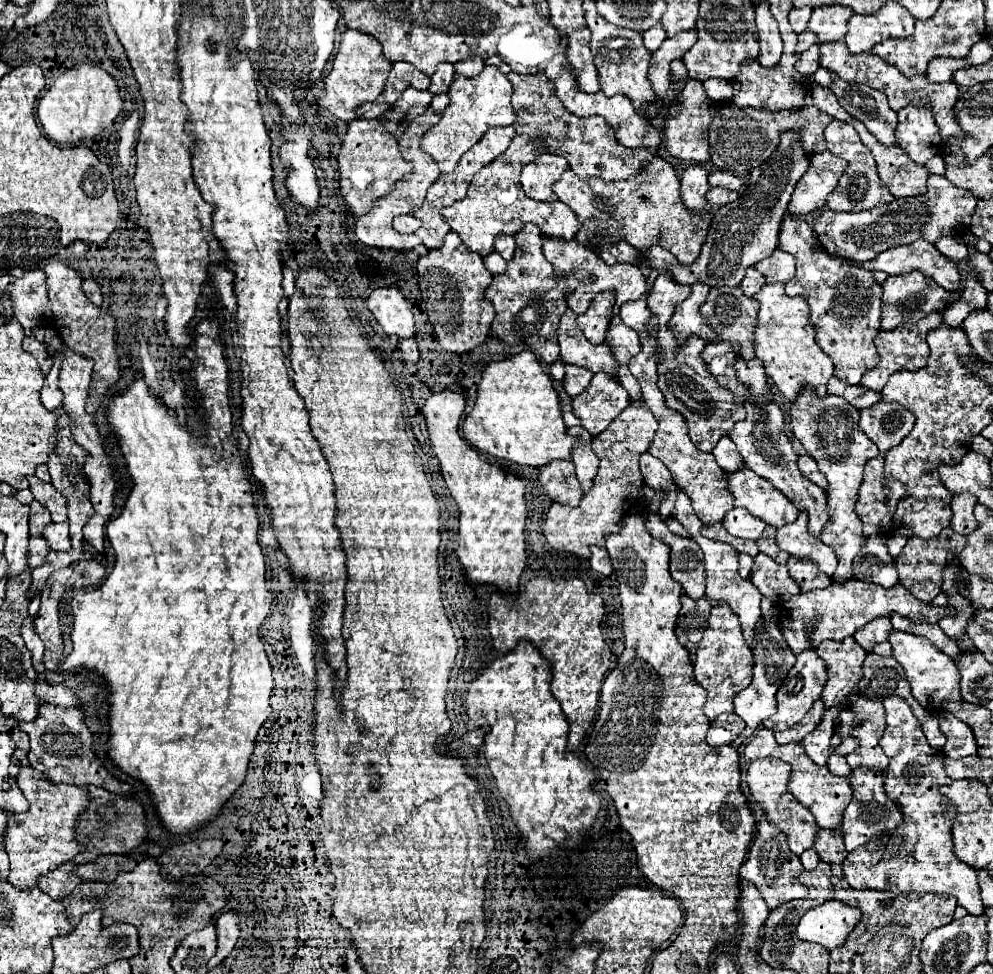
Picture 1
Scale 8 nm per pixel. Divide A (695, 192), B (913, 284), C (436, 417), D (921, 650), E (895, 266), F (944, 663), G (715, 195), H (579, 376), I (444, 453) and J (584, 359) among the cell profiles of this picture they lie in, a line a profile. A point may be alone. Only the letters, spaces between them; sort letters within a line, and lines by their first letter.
A
B
C I
D F
E
G
H
J

